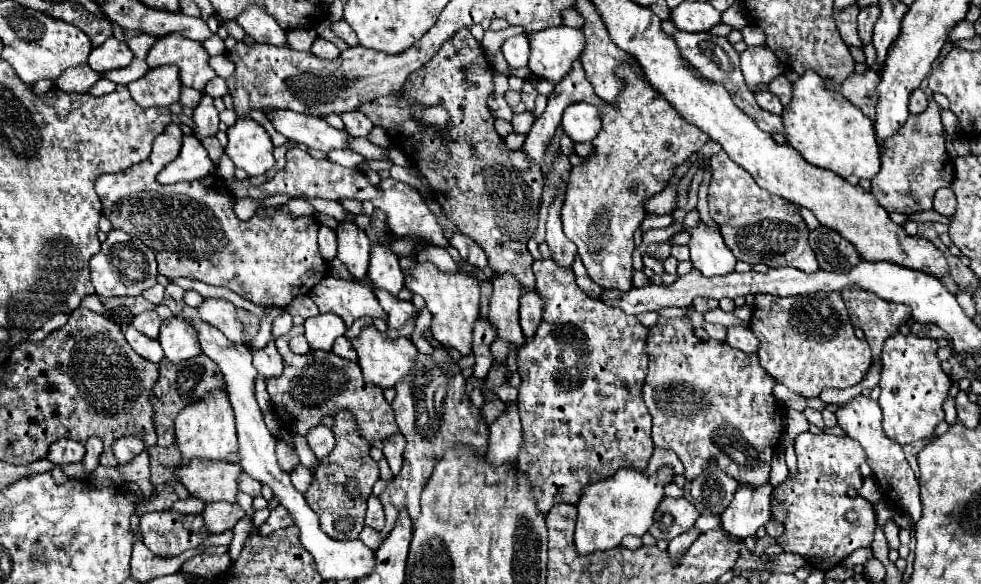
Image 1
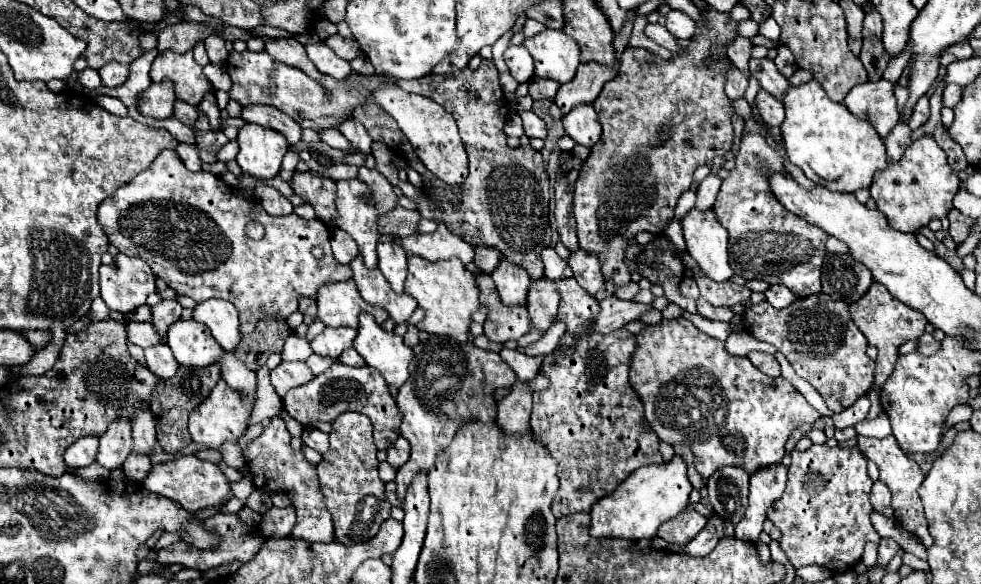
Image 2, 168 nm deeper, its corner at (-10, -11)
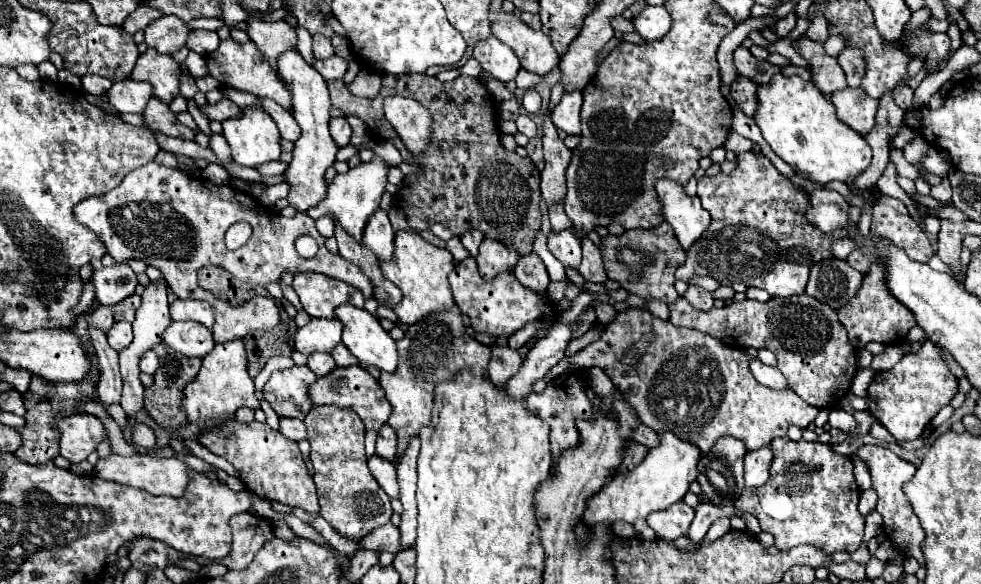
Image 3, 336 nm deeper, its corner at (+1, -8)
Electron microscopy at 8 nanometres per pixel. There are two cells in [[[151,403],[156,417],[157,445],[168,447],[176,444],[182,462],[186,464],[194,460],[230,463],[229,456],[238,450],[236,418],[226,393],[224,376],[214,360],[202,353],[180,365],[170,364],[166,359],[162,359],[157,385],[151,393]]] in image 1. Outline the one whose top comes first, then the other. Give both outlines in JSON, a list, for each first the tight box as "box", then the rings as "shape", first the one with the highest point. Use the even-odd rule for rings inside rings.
[{"box":[151,353,226,447],"shape":[[[201,353],[180,365],[170,364],[166,359],[162,359],[157,385],[151,393],[151,403],[156,417],[157,445],[168,447],[176,444],[174,423],[177,415],[187,406],[200,402],[216,390],[226,391],[224,376],[215,361],[207,355]]]},{"box":[174,390,238,464],"shape":[[[216,390],[181,410],[175,418],[174,437],[186,464],[194,460],[230,463],[229,456],[238,450],[238,437],[235,413],[226,391]]]}]

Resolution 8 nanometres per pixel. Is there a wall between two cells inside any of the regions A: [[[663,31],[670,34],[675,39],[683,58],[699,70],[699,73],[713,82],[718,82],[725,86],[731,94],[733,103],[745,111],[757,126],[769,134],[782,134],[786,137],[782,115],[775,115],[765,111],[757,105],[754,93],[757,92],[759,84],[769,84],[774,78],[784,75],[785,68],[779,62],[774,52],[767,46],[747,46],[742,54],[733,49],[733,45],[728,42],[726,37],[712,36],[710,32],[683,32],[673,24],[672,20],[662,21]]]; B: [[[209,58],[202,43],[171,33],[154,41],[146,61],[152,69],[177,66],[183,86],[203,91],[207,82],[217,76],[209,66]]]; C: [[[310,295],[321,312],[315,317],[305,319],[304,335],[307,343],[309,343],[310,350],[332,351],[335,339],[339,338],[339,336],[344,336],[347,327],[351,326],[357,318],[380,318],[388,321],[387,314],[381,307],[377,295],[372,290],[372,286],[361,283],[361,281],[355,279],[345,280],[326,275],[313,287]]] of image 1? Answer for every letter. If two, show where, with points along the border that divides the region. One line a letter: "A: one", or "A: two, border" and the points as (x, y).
A: two, border (740, 54), (739, 66), (741, 73), (746, 87), (753, 93)
B: one
C: two, border (321, 313), (336, 313), (347, 326)

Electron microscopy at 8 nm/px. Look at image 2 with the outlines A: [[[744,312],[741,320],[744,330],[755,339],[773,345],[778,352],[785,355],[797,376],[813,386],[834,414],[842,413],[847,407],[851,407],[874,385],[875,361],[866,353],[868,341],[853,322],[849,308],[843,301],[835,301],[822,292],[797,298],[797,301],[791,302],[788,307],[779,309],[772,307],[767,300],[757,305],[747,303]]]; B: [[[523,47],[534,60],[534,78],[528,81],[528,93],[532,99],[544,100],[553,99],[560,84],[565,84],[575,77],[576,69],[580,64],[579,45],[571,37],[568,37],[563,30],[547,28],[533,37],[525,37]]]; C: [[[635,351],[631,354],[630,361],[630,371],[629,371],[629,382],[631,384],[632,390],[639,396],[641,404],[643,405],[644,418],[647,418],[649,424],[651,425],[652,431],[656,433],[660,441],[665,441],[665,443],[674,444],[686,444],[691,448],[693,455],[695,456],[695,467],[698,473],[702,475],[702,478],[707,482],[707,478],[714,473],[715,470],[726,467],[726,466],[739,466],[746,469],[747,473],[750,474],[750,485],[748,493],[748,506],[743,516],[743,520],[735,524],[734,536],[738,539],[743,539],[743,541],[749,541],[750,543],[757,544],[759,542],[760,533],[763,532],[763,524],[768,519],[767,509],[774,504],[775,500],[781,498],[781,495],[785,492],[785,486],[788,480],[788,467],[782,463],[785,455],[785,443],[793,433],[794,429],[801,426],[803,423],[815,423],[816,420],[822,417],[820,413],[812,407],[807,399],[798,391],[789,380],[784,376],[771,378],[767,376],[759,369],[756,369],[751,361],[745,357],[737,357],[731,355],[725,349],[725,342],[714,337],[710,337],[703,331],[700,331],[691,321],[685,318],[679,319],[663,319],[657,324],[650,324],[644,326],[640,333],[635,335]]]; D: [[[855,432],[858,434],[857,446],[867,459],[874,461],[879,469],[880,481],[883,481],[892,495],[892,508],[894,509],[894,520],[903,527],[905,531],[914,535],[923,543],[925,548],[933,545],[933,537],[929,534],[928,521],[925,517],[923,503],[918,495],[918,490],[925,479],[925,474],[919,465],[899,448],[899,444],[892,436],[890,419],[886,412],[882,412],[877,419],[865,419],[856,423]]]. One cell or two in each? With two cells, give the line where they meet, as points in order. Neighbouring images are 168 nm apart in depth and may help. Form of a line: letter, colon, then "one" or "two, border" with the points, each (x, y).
A: one
B: two, border (534, 76), (552, 78), (560, 83)
C: two, border (781, 462), (769, 463), (750, 474)
D: two, border (858, 436), (864, 435), (878, 439), (891, 436)

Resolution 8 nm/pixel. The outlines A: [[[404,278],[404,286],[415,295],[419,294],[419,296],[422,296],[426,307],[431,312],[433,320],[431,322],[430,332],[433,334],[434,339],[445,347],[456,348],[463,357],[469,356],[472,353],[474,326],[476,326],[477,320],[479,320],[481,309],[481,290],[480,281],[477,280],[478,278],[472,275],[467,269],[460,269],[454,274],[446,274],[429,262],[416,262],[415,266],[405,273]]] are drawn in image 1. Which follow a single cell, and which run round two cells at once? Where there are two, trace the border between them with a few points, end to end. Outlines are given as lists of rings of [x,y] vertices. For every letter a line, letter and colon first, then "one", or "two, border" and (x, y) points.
A: one

